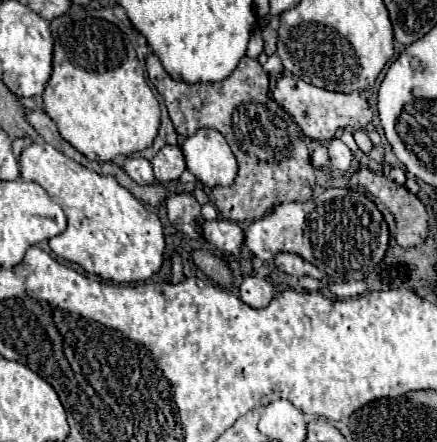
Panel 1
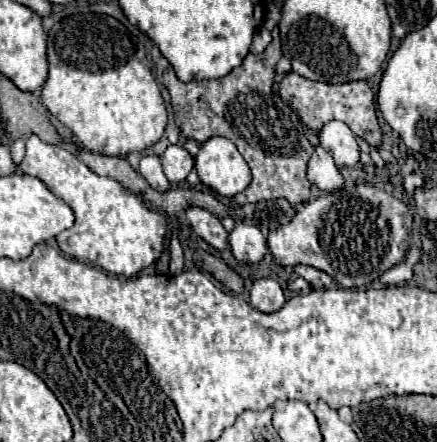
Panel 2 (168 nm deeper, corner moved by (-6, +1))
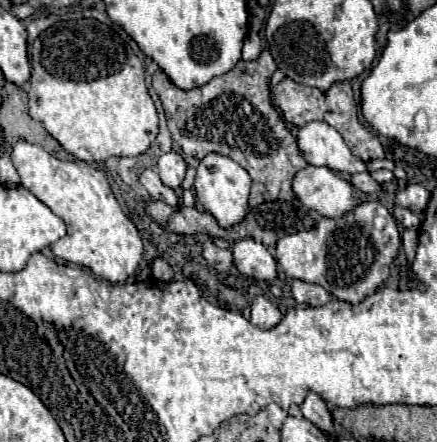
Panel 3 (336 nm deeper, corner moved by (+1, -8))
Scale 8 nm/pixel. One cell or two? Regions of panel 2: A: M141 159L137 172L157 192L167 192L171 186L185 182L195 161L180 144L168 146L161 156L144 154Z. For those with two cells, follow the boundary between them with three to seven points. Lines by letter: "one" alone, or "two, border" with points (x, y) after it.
A: two, border (159, 156), (163, 173), (172, 185)

